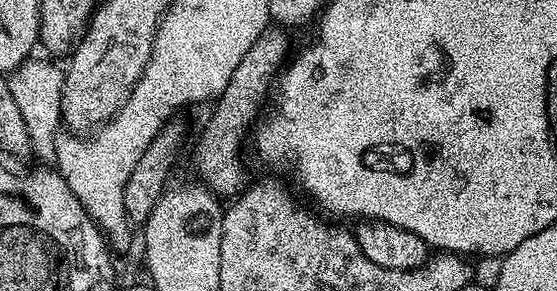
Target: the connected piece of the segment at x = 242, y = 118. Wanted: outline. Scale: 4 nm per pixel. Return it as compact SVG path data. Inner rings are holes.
M275 26L268 27L261 38L257 38L253 46L249 46L249 54L241 58L241 66L237 66L233 78L229 78L229 86L225 86L222 96L214 101L215 113L208 118L207 125L199 136L199 145L195 148L195 168L199 171L198 179L220 197L231 198L244 191L243 143L246 140L248 143L247 131L255 119L260 119L259 111L262 110L267 95L270 92L272 95L273 81L288 60L286 34L278 32Z

